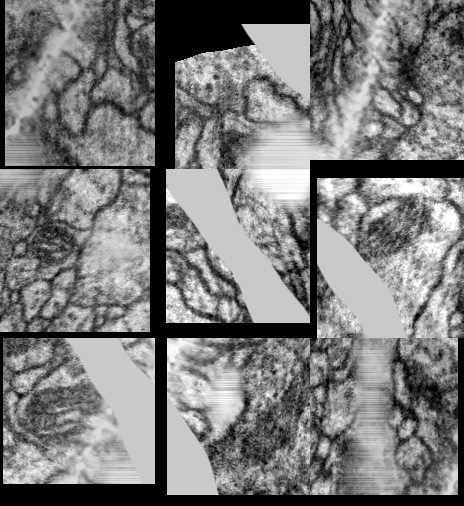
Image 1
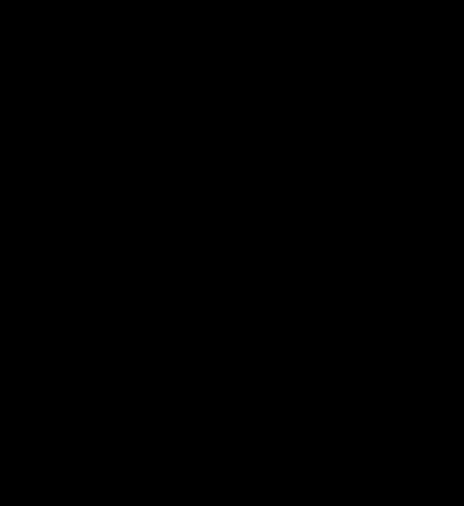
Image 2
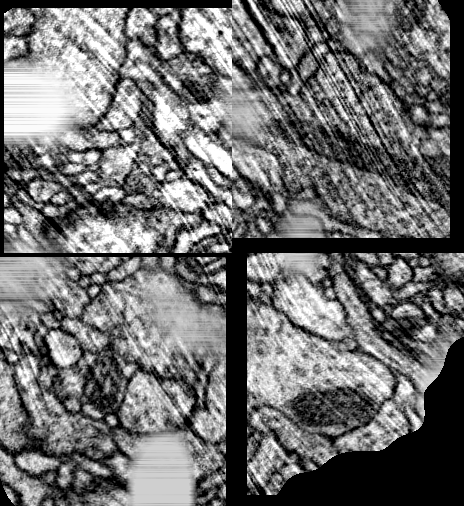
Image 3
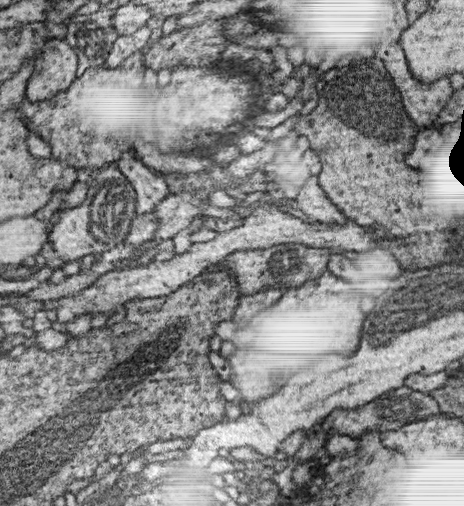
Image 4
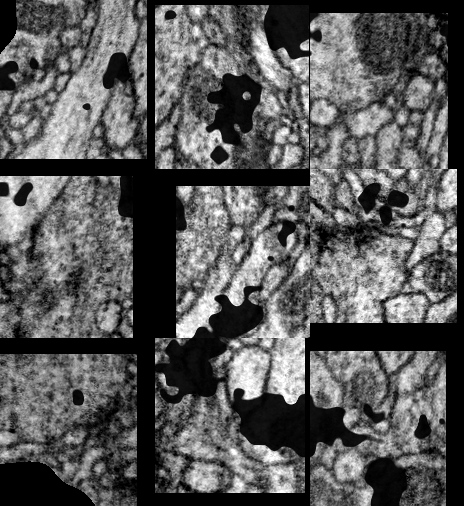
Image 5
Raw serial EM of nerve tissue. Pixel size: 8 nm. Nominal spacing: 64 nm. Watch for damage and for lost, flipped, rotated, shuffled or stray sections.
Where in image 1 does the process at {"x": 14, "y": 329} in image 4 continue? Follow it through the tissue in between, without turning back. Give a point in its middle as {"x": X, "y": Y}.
{"x": 385, "y": 102}

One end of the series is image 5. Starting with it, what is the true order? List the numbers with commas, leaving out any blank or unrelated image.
5, 4, 3, 1

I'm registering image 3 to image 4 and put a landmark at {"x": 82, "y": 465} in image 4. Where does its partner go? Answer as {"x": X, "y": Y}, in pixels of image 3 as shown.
{"x": 444, "y": 145}

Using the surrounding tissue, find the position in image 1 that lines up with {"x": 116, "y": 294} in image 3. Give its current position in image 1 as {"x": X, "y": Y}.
{"x": 124, "y": 286}

